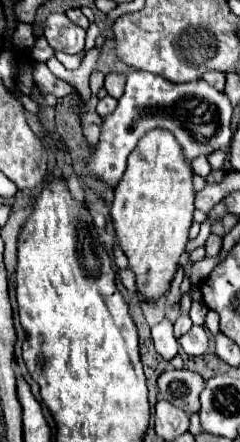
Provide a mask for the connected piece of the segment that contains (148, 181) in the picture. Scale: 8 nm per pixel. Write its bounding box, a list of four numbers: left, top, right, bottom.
[111,129,195,303]

